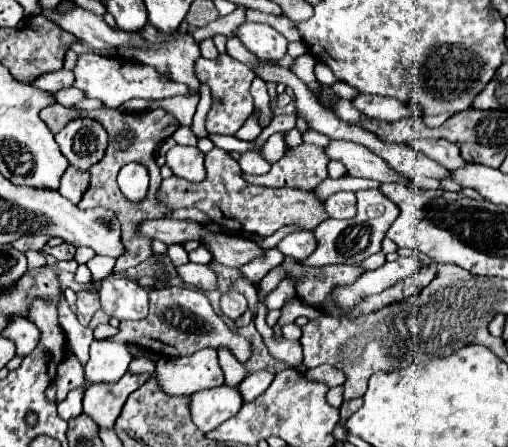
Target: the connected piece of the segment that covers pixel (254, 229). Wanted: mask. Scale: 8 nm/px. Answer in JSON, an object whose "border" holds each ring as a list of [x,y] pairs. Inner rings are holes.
{"border":[[[213,148],[205,154],[205,168],[207,178],[201,184],[189,184],[177,176],[163,180],[159,188],[161,202],[169,208],[199,208],[203,210],[211,222],[219,224],[229,232],[251,232],[259,236],[271,236],[281,226],[295,224],[299,230],[313,230],[327,218],[323,202],[315,196],[313,190],[299,190],[299,188],[265,188],[247,184],[241,178],[241,168],[235,160],[229,158],[225,150]]]}

